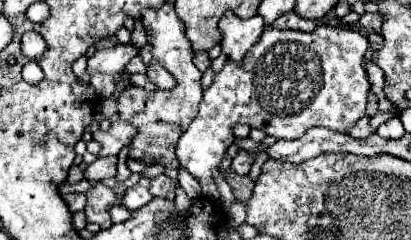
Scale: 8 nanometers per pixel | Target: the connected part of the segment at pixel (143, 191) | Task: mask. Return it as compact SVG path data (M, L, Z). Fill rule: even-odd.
M140 178L140 182L138 182L134 188L126 190L126 194L124 194L124 198L122 198L120 204L122 204L126 210L130 210L130 212L146 206L146 204L152 200L152 194L150 194L148 186L150 186L150 178Z

